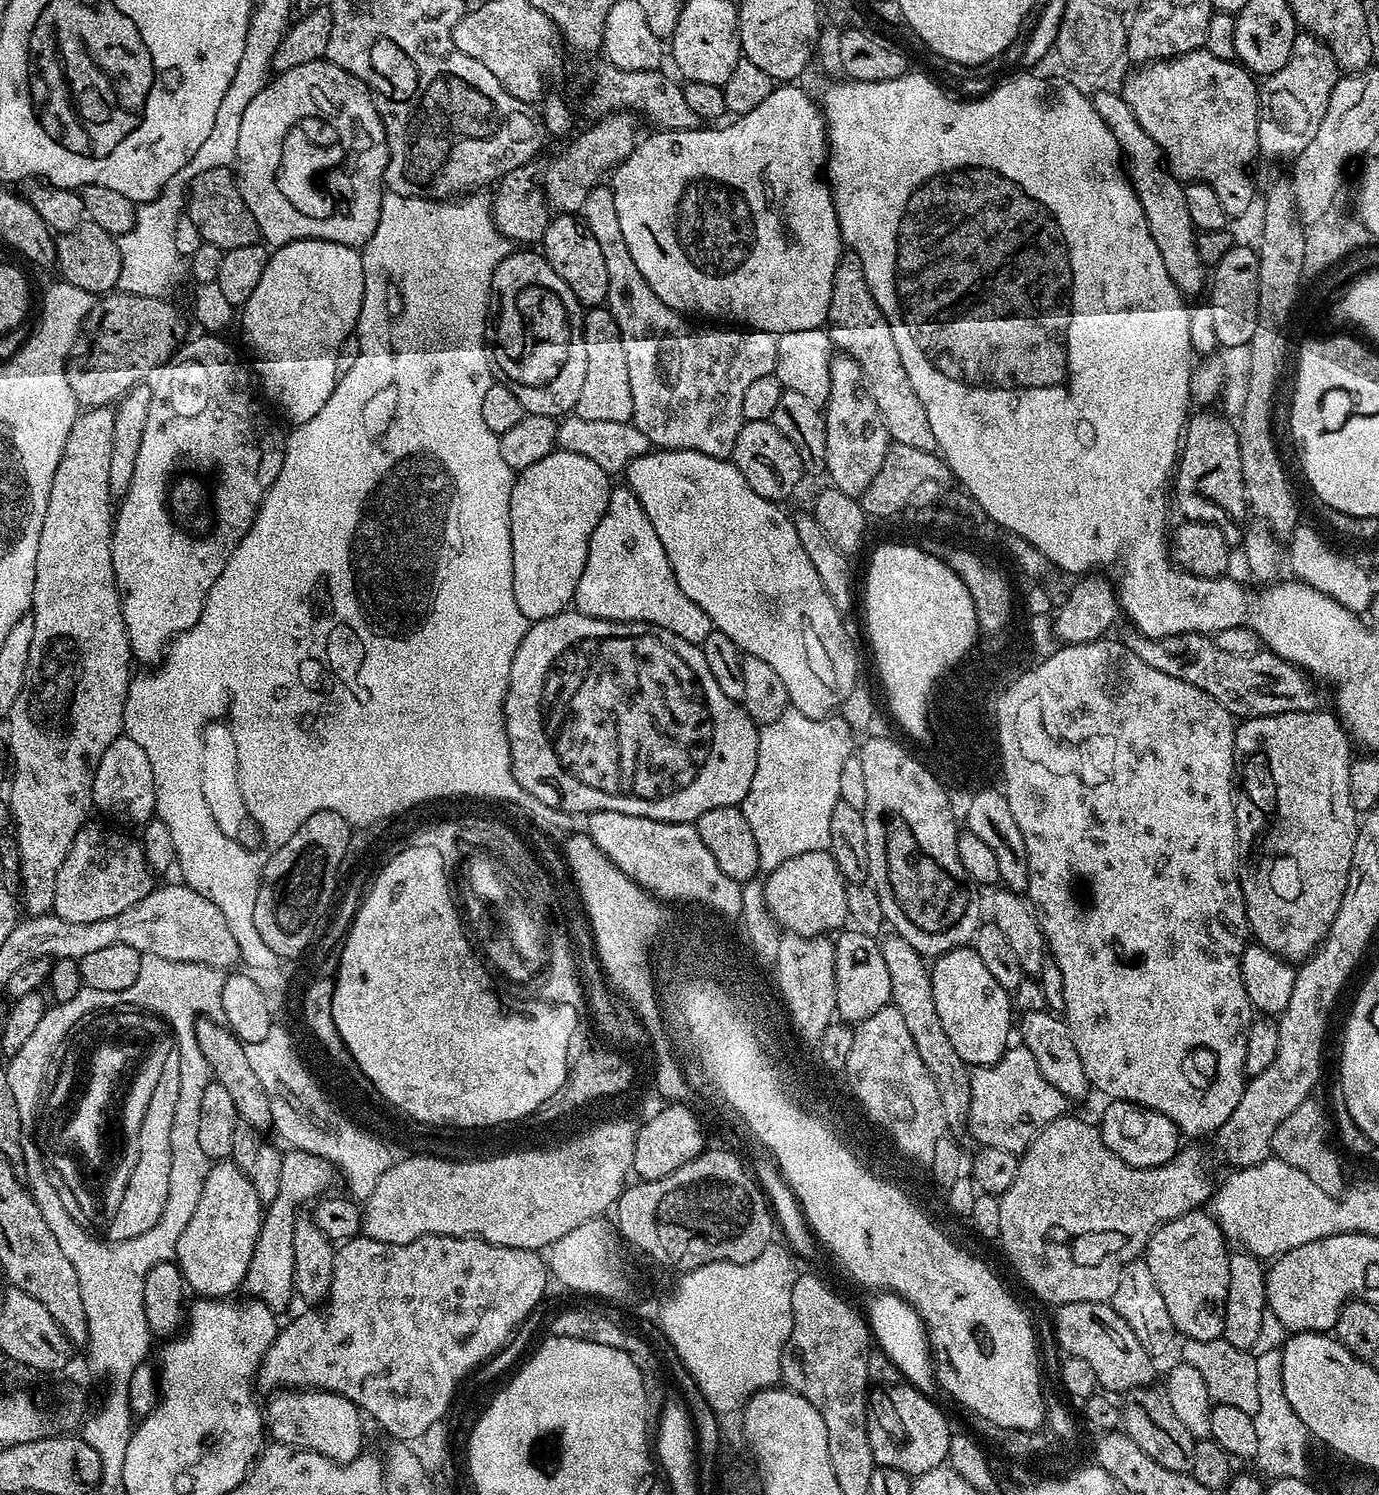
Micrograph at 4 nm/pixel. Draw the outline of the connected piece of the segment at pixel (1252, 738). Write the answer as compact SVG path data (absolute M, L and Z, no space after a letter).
M1322 710L1276 713L1268 717L1254 717L1236 724L1233 754L1238 765L1238 795L1236 802L1236 872L1240 876L1240 885L1244 895L1244 909L1248 919L1248 930L1251 939L1289 962L1303 962L1324 943L1330 926L1334 922L1334 914L1338 914L1338 906L1342 906L1342 898L1346 894L1346 886L1352 869L1352 855L1356 845L1358 831L1358 813L1350 800L1350 772L1354 759L1353 741L1345 727L1331 711Z

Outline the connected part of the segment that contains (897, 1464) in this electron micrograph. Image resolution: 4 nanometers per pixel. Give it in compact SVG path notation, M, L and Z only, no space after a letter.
M907 1382L891 1384L890 1386L876 1386L869 1391L868 1394L868 1409L866 1410L866 1434L870 1438L870 1450L874 1454L874 1462L881 1468L889 1468L890 1470L902 1470L910 1478L921 1476L926 1470L934 1470L941 1467L948 1459L948 1447L954 1435L953 1429L948 1429L948 1420L944 1417L944 1412L938 1405L932 1401L931 1395L925 1394L916 1387L913 1387Z

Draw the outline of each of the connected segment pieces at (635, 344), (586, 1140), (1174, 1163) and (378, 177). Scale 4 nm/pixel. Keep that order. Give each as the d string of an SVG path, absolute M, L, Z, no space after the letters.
M601 186L590 190L590 194L586 198L586 206L582 206L579 215L582 217L584 225L590 230L590 234L594 234L594 238L598 241L598 246L602 250L602 259L606 262L606 278L608 279L606 310L610 314L614 314L616 328L622 334L624 361L626 362L626 367L630 370L630 394L632 395L631 423L636 424L638 430L642 430L642 434L646 434L649 445L655 446L657 449L675 450L681 448L691 452L701 452L719 460L731 457L734 450L734 442L738 438L740 428L746 422L742 414L742 397L746 395L746 389L758 378L766 378L775 373L776 363L778 362L778 342L776 341L776 336L770 332L741 330L736 326L724 326L728 328L695 328L694 325L687 324L684 321L687 319L681 313L674 311L670 306L666 306L666 302L662 302L662 298L658 298L658 294L654 294L654 290L650 290L650 282L646 282L646 278L642 278L642 270L638 270L638 265L634 263L634 258L630 258L630 250L626 247L626 238L622 234L622 225L618 223L618 209L614 207L614 194L611 187Z
M612 1118L608 1127L603 1127L600 1124L596 1132L583 1135L583 1139L570 1141L566 1144L557 1143L555 1146L547 1146L548 1148L540 1146L532 1153L532 1156L508 1156L508 1160L497 1160L492 1154L479 1160L459 1160L457 1164L447 1164L442 1156L431 1154L415 1154L416 1156L408 1156L405 1160L397 1159L390 1166L390 1170L386 1170L386 1174L382 1174L382 1178L378 1178L378 1186L374 1186L374 1194L370 1194L370 1198L363 1205L363 1235L368 1236L374 1242L386 1242L387 1244L409 1244L423 1236L476 1236L480 1240L507 1248L547 1249L558 1238L562 1238L562 1234L570 1234L570 1230L574 1230L574 1226L592 1220L595 1216L604 1216L607 1213L607 1208L609 1211L615 1205L620 1193L629 1183L628 1176L630 1177L632 1172L637 1131L635 1123L632 1125L628 1120Z
M1072 1115L1060 1116L1054 1122L1047 1124L1032 1139L1030 1147L1019 1157L1020 1165L1018 1166L1018 1174L1014 1174L1014 1182L1010 1182L1008 1189L999 1197L1000 1213L1002 1214L999 1247L1004 1247L1004 1252L1008 1255L1013 1270L1020 1275L1021 1282L1038 1299L1045 1300L1046 1303L1052 1304L1051 1306L1069 1304L1070 1302L1098 1302L1102 1304L1111 1301L1114 1290L1118 1290L1118 1278L1122 1274L1122 1270L1129 1262L1137 1259L1143 1253L1148 1246L1149 1238L1154 1234L1154 1230L1161 1228L1166 1222L1178 1218L1184 1212L1199 1209L1211 1199L1214 1191L1214 1180L1212 1184L1211 1178L1208 1177L1208 1168L1204 1165L1204 1152L1202 1149L1184 1146L1176 1153L1173 1160L1166 1162L1162 1166L1135 1168L1126 1162L1122 1162L1122 1158L1118 1158L1118 1154L1114 1154L1114 1150L1110 1150L1110 1146L1106 1146L1106 1142L1102 1142L1100 1129L1095 1123L1087 1124L1086 1121L1079 1120L1078 1117Z
M327 58L273 75L268 85L254 94L246 114L242 114L242 126L238 126L234 172L242 198L268 246L292 244L295 240L364 245L378 226L387 168L388 139L372 93L357 76L334 66Z

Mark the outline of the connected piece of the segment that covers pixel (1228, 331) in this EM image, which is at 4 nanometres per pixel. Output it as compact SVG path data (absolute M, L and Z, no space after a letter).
M1237 243L1210 272L1210 303L1213 309L1214 334L1217 345L1223 348L1243 349L1254 338L1254 326L1258 326L1258 258L1255 247Z

